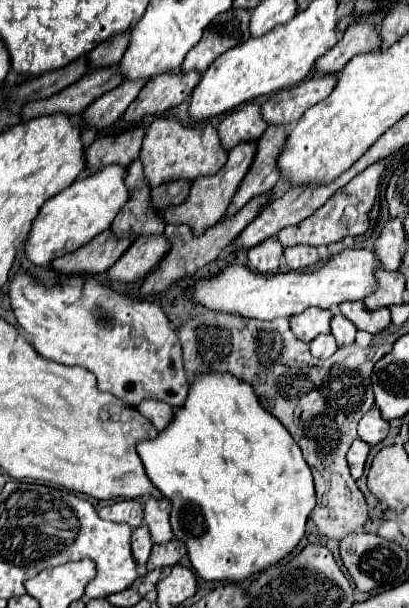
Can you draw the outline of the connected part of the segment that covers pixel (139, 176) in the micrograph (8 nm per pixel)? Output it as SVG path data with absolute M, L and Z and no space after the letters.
M135 159L127 169L125 187L129 189L129 201L117 213L111 223L111 231L115 237L147 237L147 235L161 235L165 223L153 209L151 189L143 175L143 165Z

